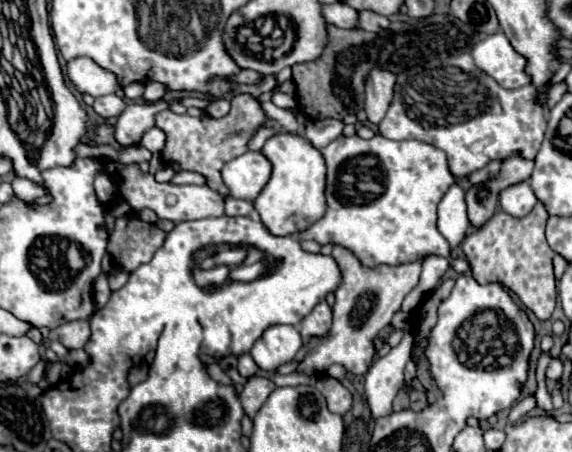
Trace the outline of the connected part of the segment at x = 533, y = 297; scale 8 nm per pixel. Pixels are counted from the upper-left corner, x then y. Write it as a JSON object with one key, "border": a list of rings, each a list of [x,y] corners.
{"border":[[[540,202],[524,218],[512,218],[510,214],[500,210],[488,220],[484,228],[466,236],[461,244],[476,282],[496,282],[506,286],[528,310],[536,314],[538,320],[548,320],[556,308],[556,280],[552,272],[554,252],[544,238],[546,220],[548,212]]]}

